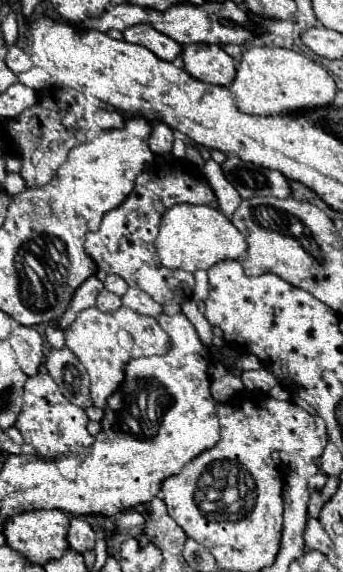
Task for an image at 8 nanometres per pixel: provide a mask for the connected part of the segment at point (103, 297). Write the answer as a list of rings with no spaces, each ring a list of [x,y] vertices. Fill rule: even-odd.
[[[103,291],[97,297],[97,309],[101,309],[101,311],[117,311],[119,307],[121,307],[121,299],[111,291]]]

